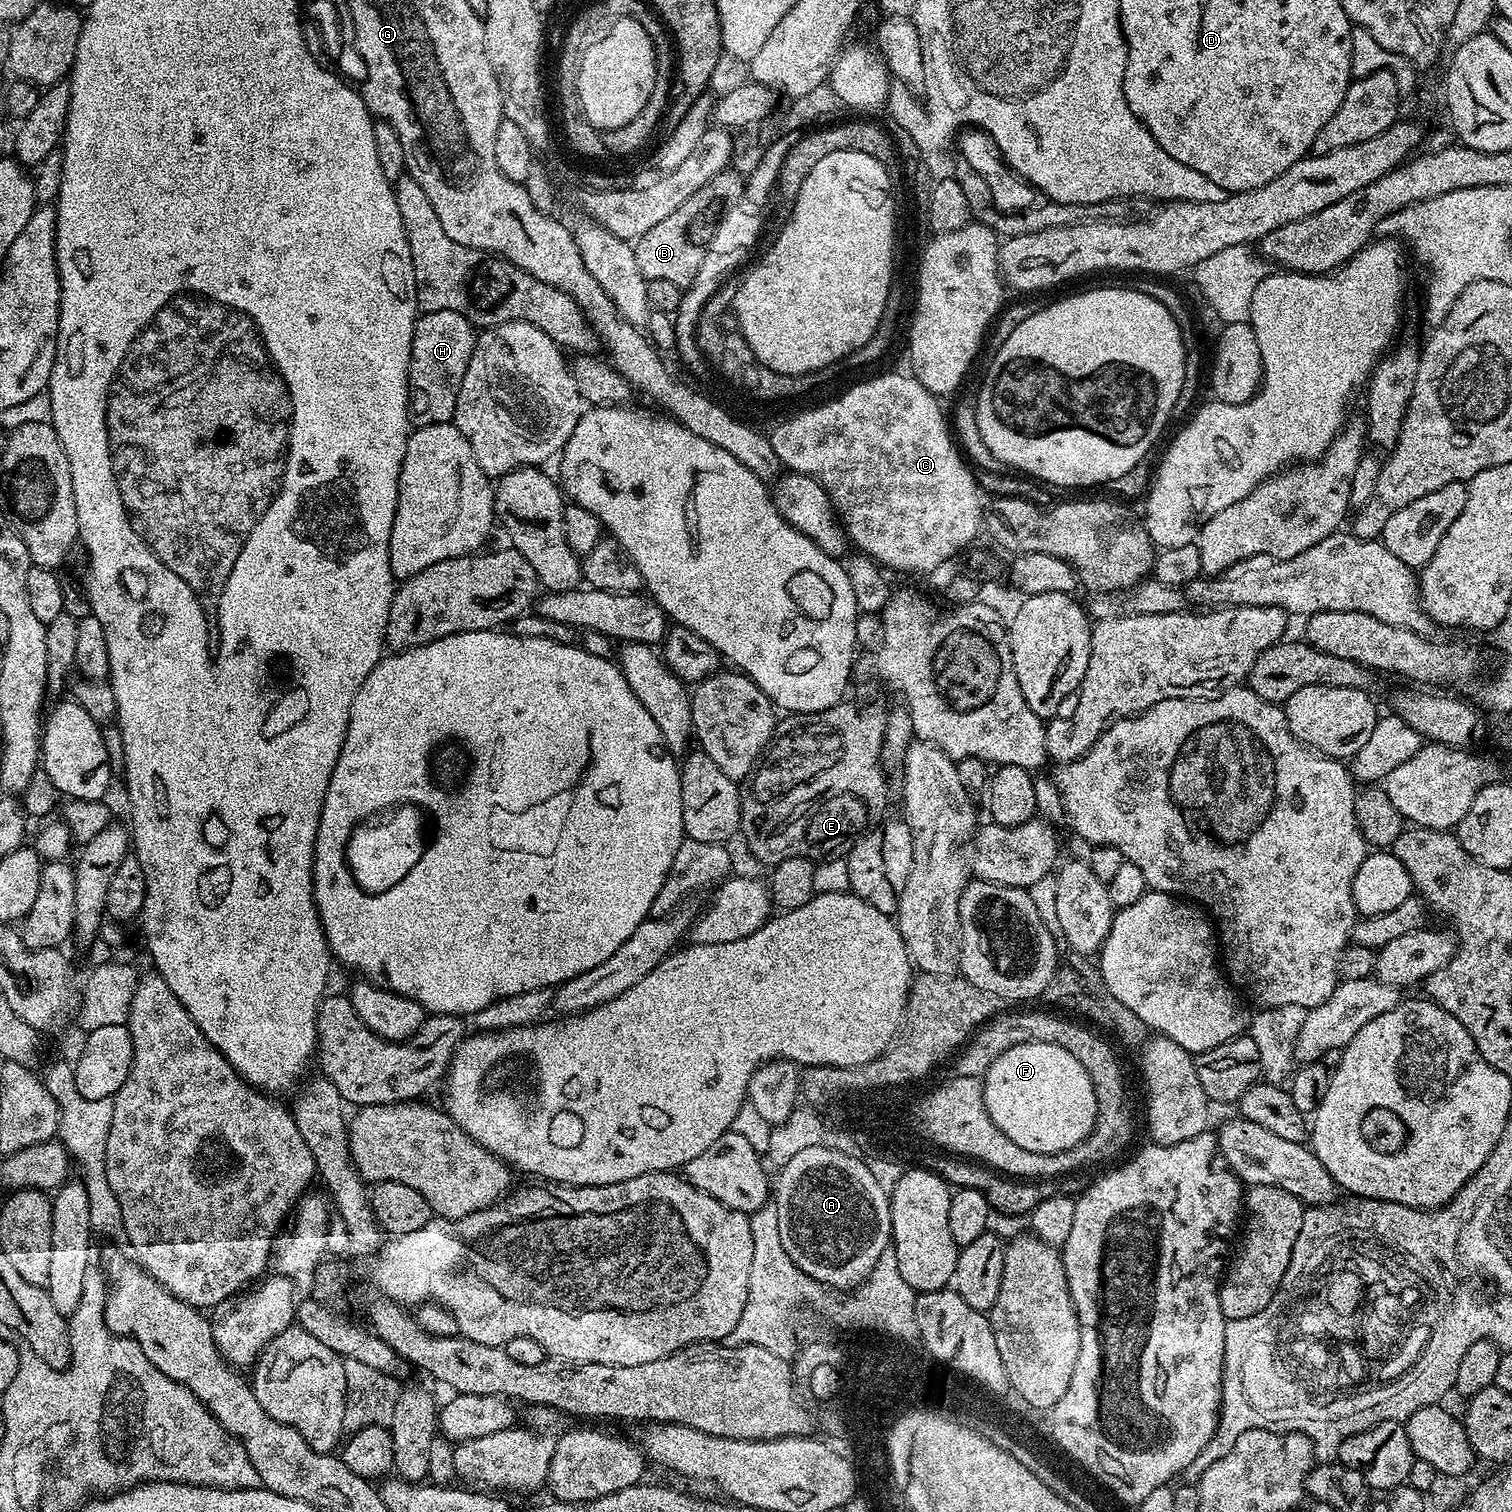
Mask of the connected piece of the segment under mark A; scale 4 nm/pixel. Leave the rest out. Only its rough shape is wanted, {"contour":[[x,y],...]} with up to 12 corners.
{"contour":[[863,1162],[774,1184],[786,1254],[859,1288],[892,1242]]}

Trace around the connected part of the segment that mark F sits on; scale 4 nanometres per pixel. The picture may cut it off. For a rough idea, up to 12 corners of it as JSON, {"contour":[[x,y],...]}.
{"contour":[[1011,1046],[984,1071],[994,1126],[1065,1152],[1096,1125],[1090,1074],[1062,1046]]}

